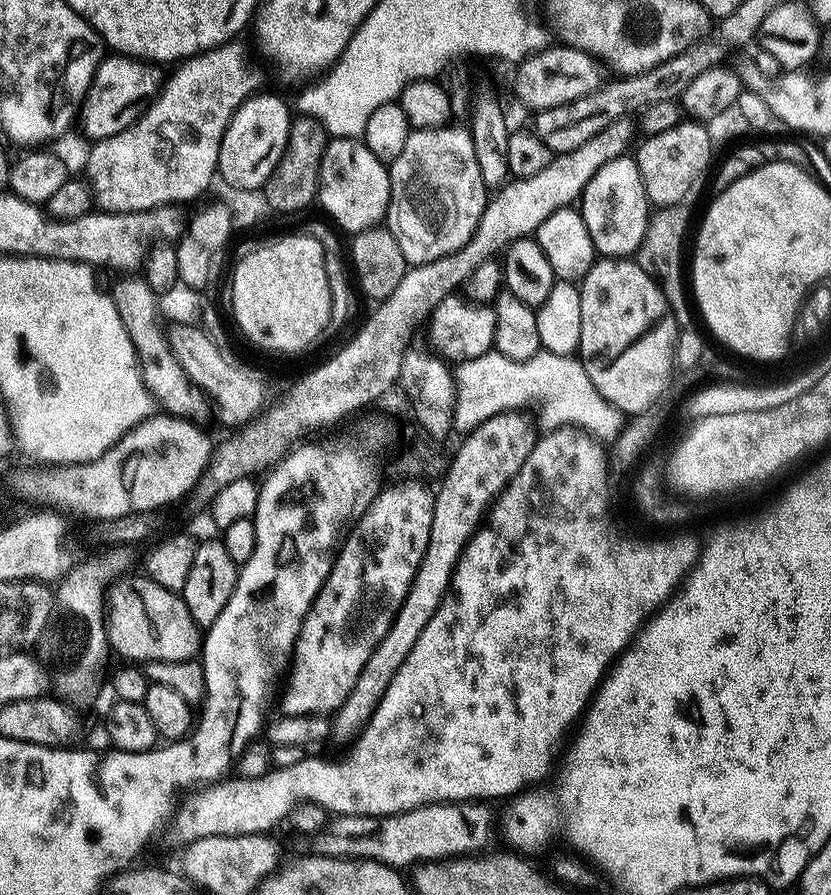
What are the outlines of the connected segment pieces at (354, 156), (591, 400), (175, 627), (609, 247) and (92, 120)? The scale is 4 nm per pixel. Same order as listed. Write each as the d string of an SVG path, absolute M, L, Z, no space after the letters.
M337 136L329 139L320 163L318 204L328 211L327 219L341 233L355 234L375 228L387 217L390 202L389 165L364 145L363 139Z
M495 350L473 360L457 363L454 368L455 403L452 426L457 433L472 432L499 412L523 409L531 396L537 396L544 407L548 426L577 426L602 442L612 442L626 425L625 413L619 412L598 390L575 355L559 356L539 351L528 360L506 358Z
M147 574L139 575L128 576L125 580L117 579L107 595L106 625L111 651L115 655L117 652L118 655L125 656L123 659L128 662L161 660L164 663L180 663L183 660L193 659L202 648L202 629L188 609L183 595L159 585Z
M625 154L606 162L606 166L602 166L602 170L598 170L598 174L594 174L594 178L590 178L584 187L578 201L578 211L601 257L631 257L643 241L650 215L646 190L642 186L642 174L638 174L635 159Z
M105 55L94 74L82 105L82 124L84 120L84 132L89 136L89 141L95 142L118 134L140 117L141 106L155 100L162 91L166 76L165 73L160 73L160 68L159 63L135 56Z

